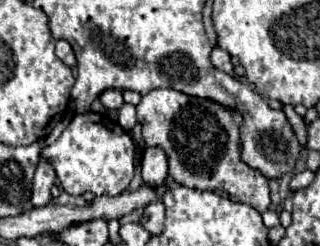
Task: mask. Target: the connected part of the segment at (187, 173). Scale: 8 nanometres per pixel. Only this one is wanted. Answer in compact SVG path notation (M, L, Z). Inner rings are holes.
M157 88L157 90L149 92L149 94L145 94L141 98L141 102L137 104L137 120L143 126L145 144L147 146L159 146L167 154L167 158L169 158L169 176L177 184L181 184L185 188L195 188L195 190L211 190L211 192L219 190L219 192L225 192L233 200L249 204L261 214L265 212L265 208L271 206L267 178L259 170L247 166L241 160L241 134L239 134L239 128L243 124L243 116L239 112L229 110L229 108L225 108L225 106L213 102L213 100L189 96L189 94L177 92L173 88L163 88L163 90Z

